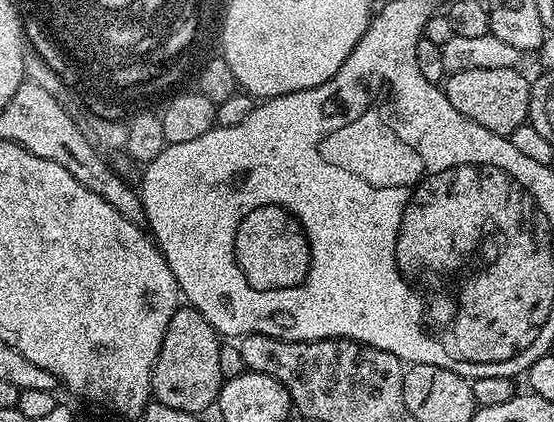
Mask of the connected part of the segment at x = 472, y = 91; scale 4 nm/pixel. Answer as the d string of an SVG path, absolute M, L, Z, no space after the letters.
M517 66L508 69L464 69L464 73L449 73L444 79L444 90L452 109L464 117L484 125L497 135L509 136L527 122L530 114L531 80L518 72Z

